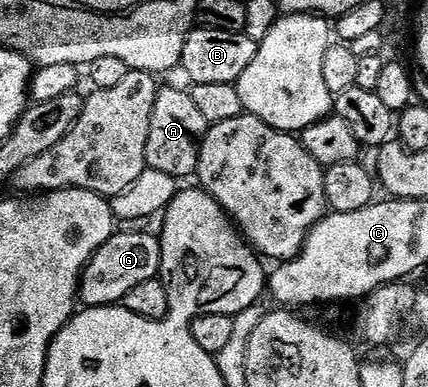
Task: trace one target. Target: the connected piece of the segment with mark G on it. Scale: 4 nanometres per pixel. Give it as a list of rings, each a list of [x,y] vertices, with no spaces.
[[[124,229],[121,233],[113,233],[107,241],[93,253],[92,259],[84,266],[80,275],[78,299],[84,307],[111,307],[123,304],[126,293],[134,289],[134,285],[142,285],[142,281],[150,281],[160,274],[160,240],[155,234],[147,235],[140,229]]]

